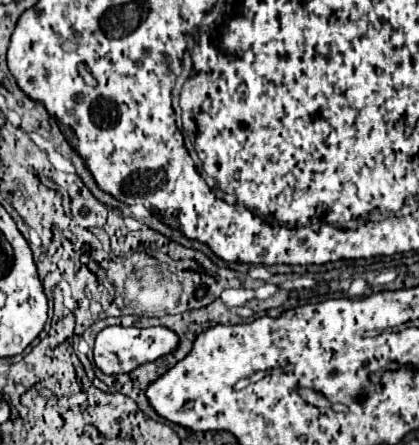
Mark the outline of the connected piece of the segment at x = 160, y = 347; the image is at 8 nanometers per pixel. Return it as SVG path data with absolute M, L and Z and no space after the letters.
M108 326L96 336L94 346L94 362L104 374L122 374L132 372L136 366L152 362L168 352L174 352L178 346L178 336L168 328L124 328L124 326Z

